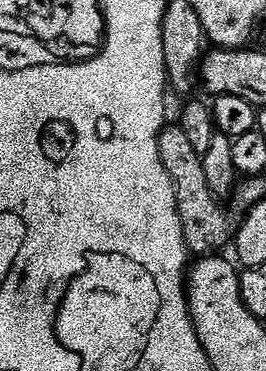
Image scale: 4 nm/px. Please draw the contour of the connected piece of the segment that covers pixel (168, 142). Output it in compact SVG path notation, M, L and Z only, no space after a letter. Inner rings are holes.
M167 126L162 129L158 139L160 146L160 162L164 162L164 170L172 178L175 190L178 191L178 213L184 230L187 249L191 253L214 254L226 243L233 241L236 236L236 224L226 220L226 212L221 208L219 201L208 190L208 178L204 178L202 158L192 150L188 137L184 135L181 126Z

